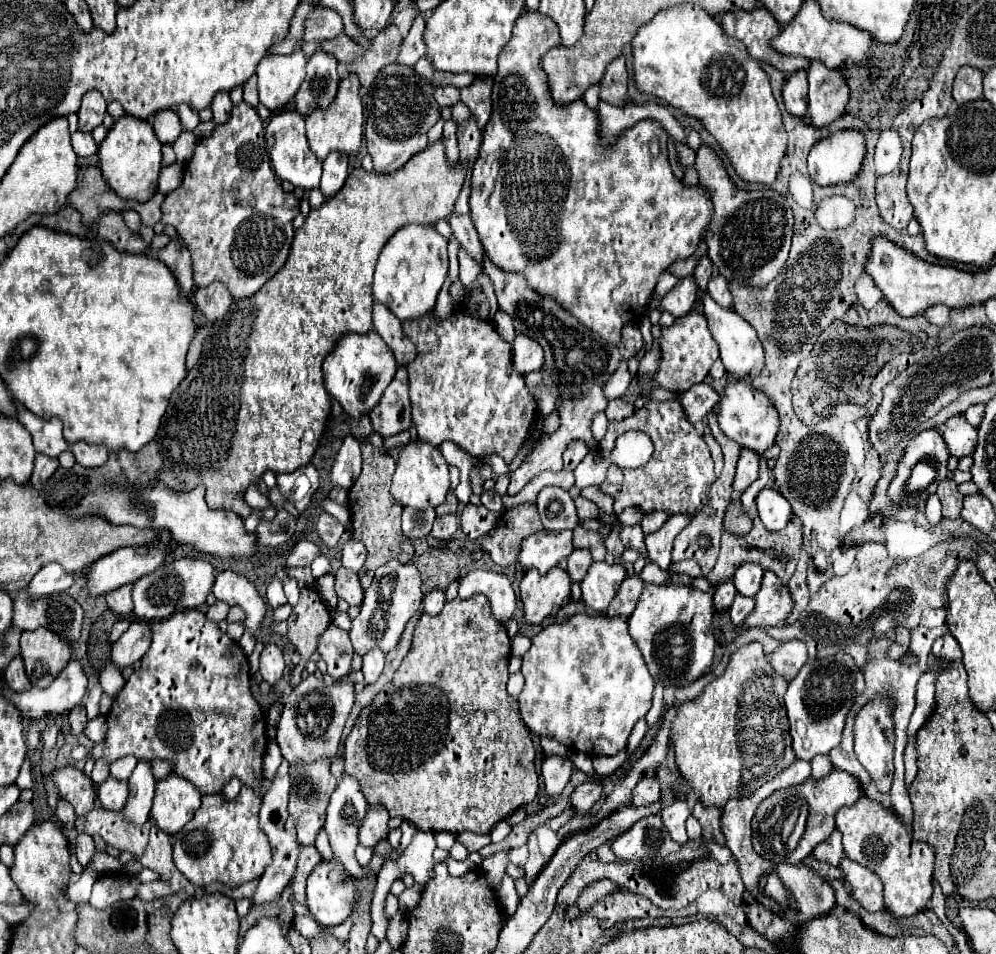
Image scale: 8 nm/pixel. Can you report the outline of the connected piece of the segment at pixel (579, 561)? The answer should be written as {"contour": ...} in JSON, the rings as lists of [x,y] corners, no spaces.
{"contour":[[[573,550],[567,558],[567,572],[573,582],[581,582],[587,574],[587,568],[591,566],[591,552],[587,550]]]}

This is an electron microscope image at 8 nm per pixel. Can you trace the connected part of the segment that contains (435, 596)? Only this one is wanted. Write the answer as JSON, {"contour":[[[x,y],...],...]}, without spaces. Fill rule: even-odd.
{"contour":[[[431,590],[423,598],[423,612],[437,616],[443,610],[443,604],[445,604],[445,592],[443,590]]]}

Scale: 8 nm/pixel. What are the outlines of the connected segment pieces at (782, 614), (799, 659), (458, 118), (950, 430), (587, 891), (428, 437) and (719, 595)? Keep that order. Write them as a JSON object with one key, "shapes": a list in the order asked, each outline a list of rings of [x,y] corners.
{"shapes":[[[[769,570],[763,574],[761,588],[753,600],[755,600],[755,608],[745,618],[743,626],[761,626],[761,628],[779,626],[785,622],[787,614],[793,608],[793,600],[787,586],[783,586],[779,578]]],[[[789,640],[771,654],[771,666],[785,680],[793,680],[801,666],[807,662],[807,646],[801,640]]],[[[463,102],[455,104],[455,106],[451,108],[451,112],[453,112],[453,120],[455,120],[457,128],[459,128],[463,122],[467,122],[467,120],[471,118],[471,110],[469,110],[469,108],[467,108]]],[[[963,414],[953,416],[943,426],[943,438],[949,446],[951,456],[971,456],[975,452],[977,442],[977,428],[973,428]]],[[[607,878],[591,882],[591,886],[585,886],[585,888],[583,888],[583,894],[579,894],[579,898],[577,898],[579,910],[587,910],[587,908],[593,906],[597,900],[601,900],[605,894],[611,894],[611,892],[615,892],[617,888],[619,888],[619,886],[617,886],[615,882],[611,882],[611,880],[607,880]]],[[[455,310],[451,316],[439,320],[431,314],[427,318],[415,318],[415,322],[403,322],[403,332],[417,346],[417,358],[407,366],[409,370],[409,396],[413,402],[413,424],[419,440],[439,446],[449,440],[475,458],[499,454],[507,464],[515,458],[519,446],[529,436],[529,428],[535,420],[535,400],[525,388],[523,376],[511,362],[511,344],[505,342],[493,322],[479,322],[463,310]]],[[[731,580],[721,582],[721,584],[715,588],[715,592],[713,592],[713,604],[715,604],[715,608],[717,608],[717,610],[729,610],[735,594],[737,594],[737,590],[735,590],[735,586],[733,586]]]]}

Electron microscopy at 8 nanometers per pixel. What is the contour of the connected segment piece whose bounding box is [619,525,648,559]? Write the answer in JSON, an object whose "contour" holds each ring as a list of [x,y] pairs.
{"contour":[[[640,525],[621,526],[619,538],[621,538],[621,542],[623,542],[625,548],[631,548],[631,550],[637,549],[642,553],[643,557],[648,559],[644,543],[645,535]]]}

